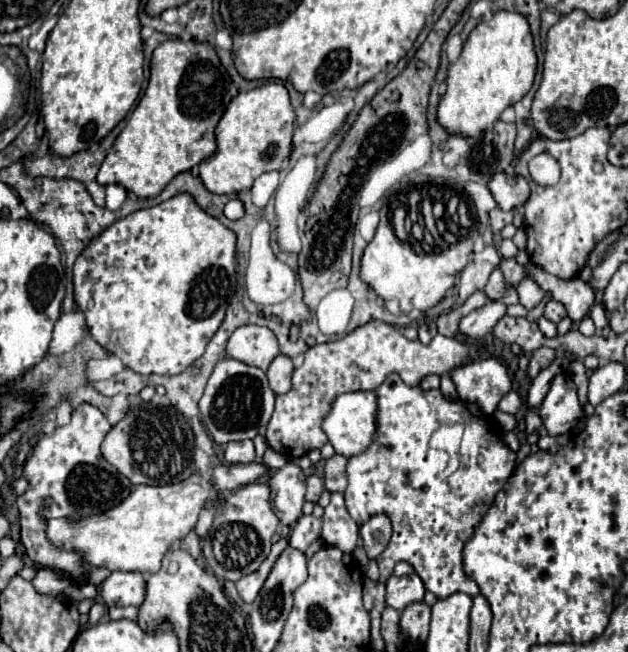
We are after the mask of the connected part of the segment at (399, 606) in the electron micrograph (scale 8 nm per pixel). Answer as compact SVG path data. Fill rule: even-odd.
M392 575L386 583L386 605L394 607L396 611L402 611L410 603L422 601L424 599L424 585L422 579L414 575L406 577L396 577Z

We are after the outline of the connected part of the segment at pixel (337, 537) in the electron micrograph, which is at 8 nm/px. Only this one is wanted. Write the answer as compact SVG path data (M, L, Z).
M332 493L330 505L324 509L324 531L322 537L328 545L342 549L344 553L352 553L358 541L358 525L348 515L342 493Z

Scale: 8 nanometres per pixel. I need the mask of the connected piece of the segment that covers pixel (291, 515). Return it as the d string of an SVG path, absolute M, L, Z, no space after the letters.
M288 463L276 475L270 477L268 481L272 489L272 505L276 509L278 519L284 525L296 525L298 517L302 515L302 505L304 505L304 495L306 495L306 477L300 467Z

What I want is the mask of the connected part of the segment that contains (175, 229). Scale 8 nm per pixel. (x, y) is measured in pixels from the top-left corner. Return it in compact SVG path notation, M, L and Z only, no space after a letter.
M174 195L172 199L168 199L156 207L140 209L124 219L118 219L116 223L106 227L100 235L96 235L88 243L88 247L80 253L80 259L76 259L76 263L74 263L74 277L76 277L74 279L74 301L76 301L76 307L86 315L86 325L88 325L92 339L96 343L100 343L104 349L118 355L128 369L142 373L142 375L152 375L152 373L178 375L204 353L208 341L212 339L212 335L216 333L216 329L220 327L220 323L224 319L224 313L228 307L228 297L232 299L234 289L236 289L234 257L236 257L236 235L228 227L224 227L220 221L206 215L194 203L194 199L190 195Z

